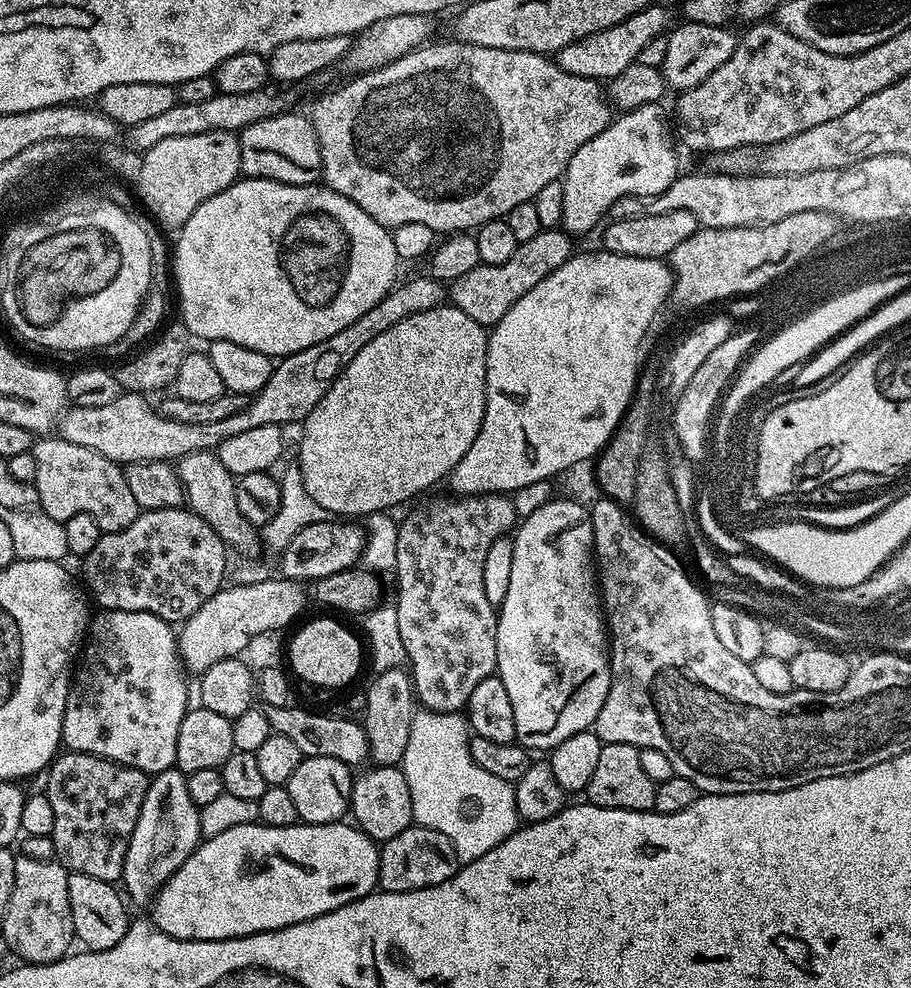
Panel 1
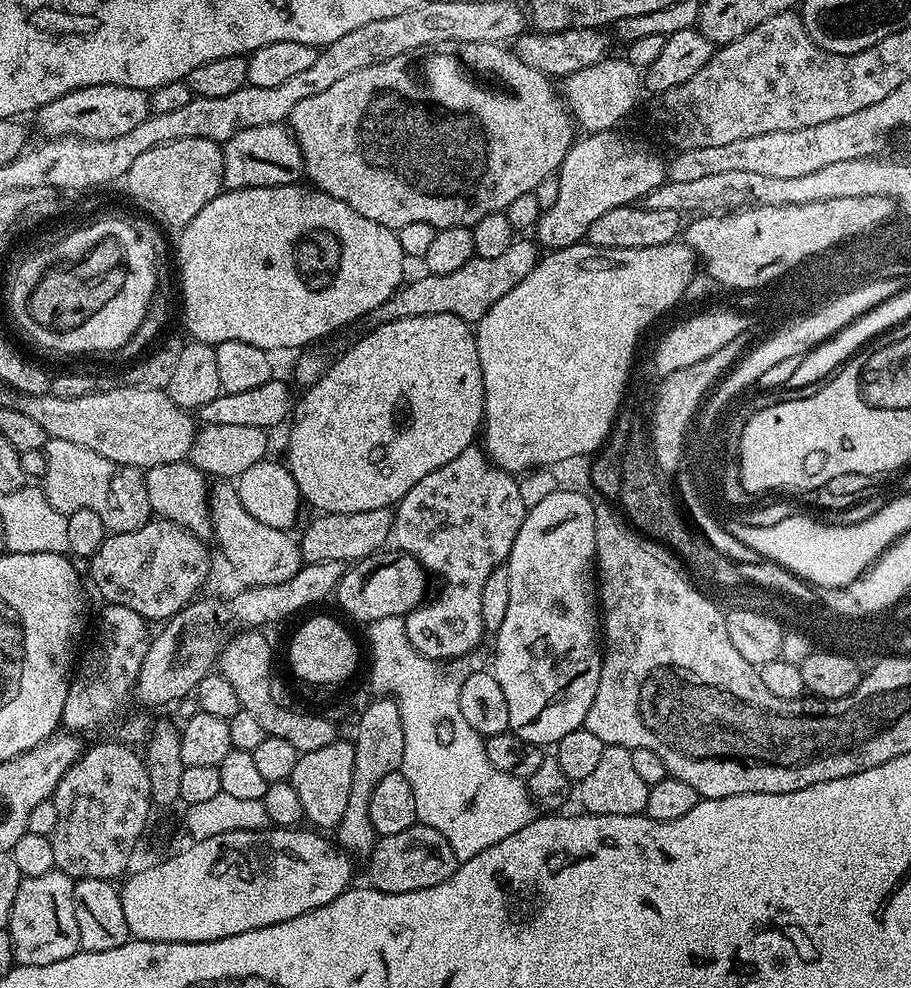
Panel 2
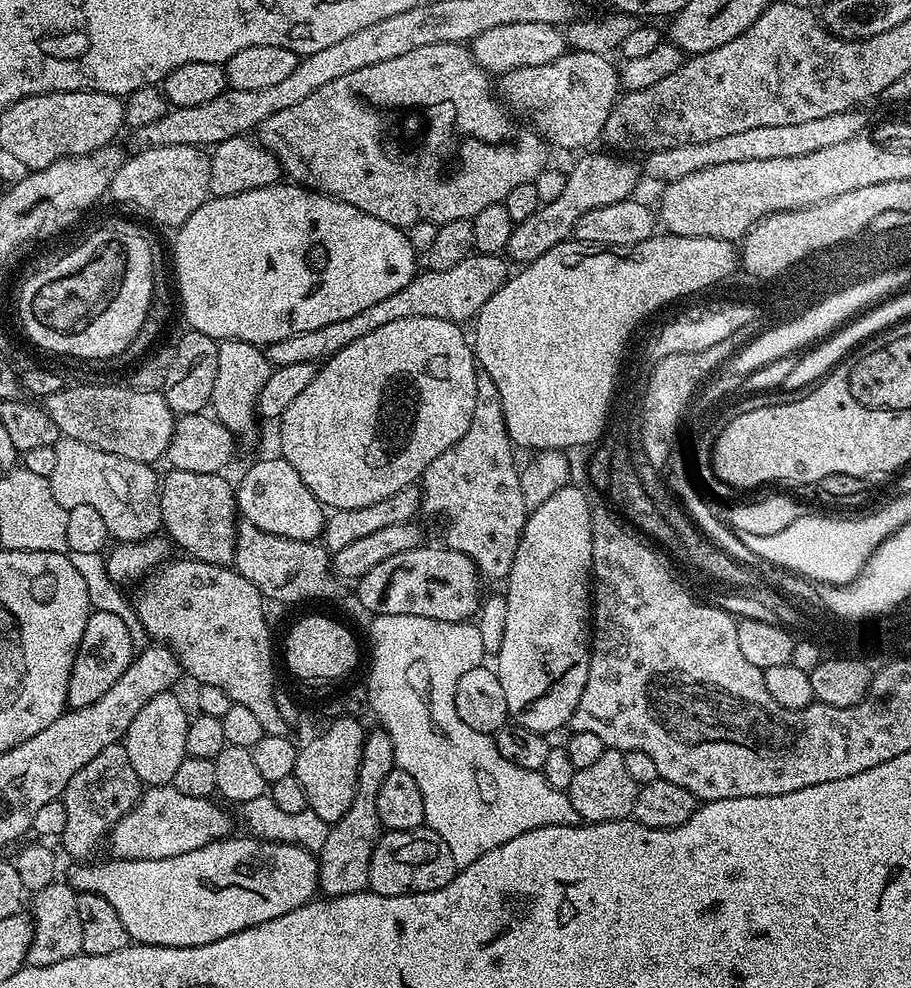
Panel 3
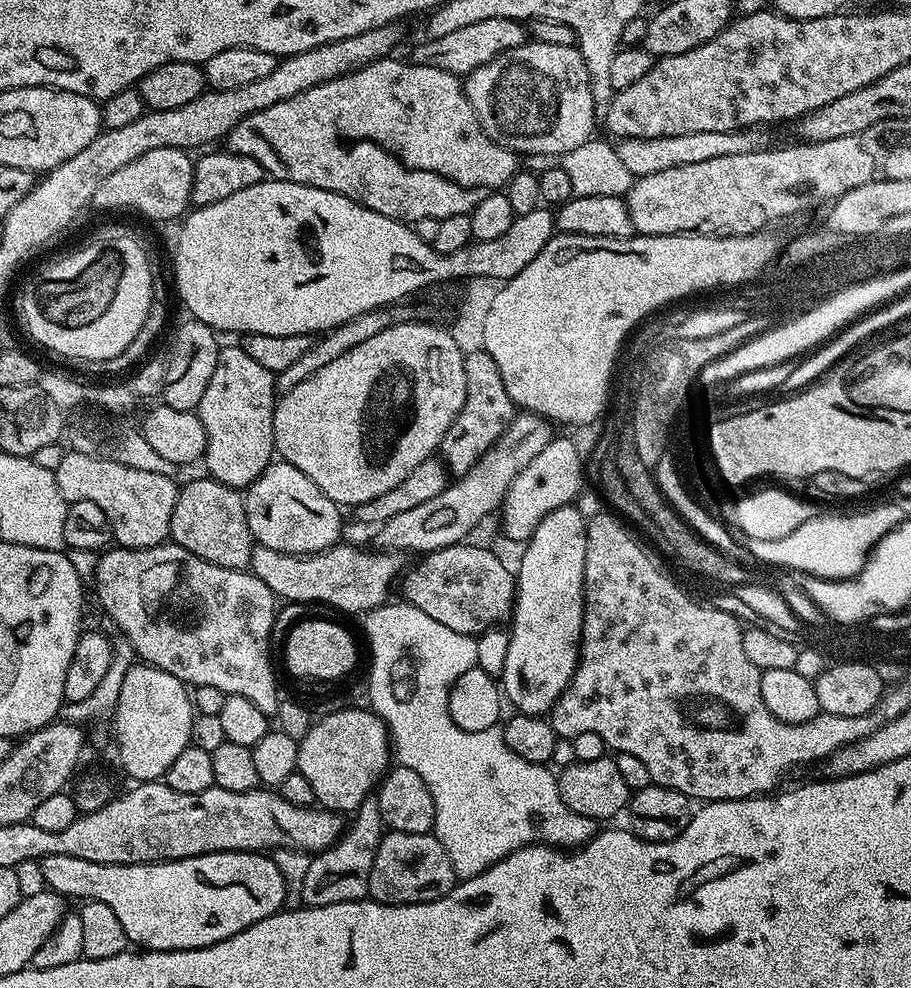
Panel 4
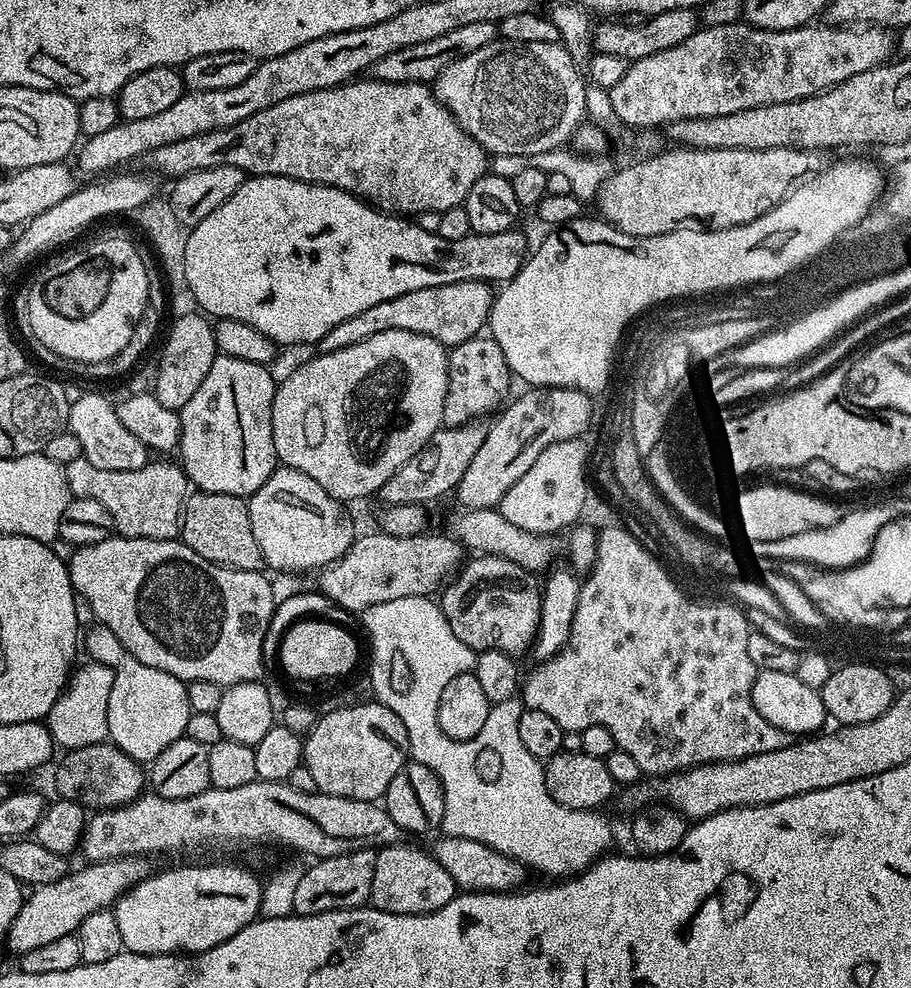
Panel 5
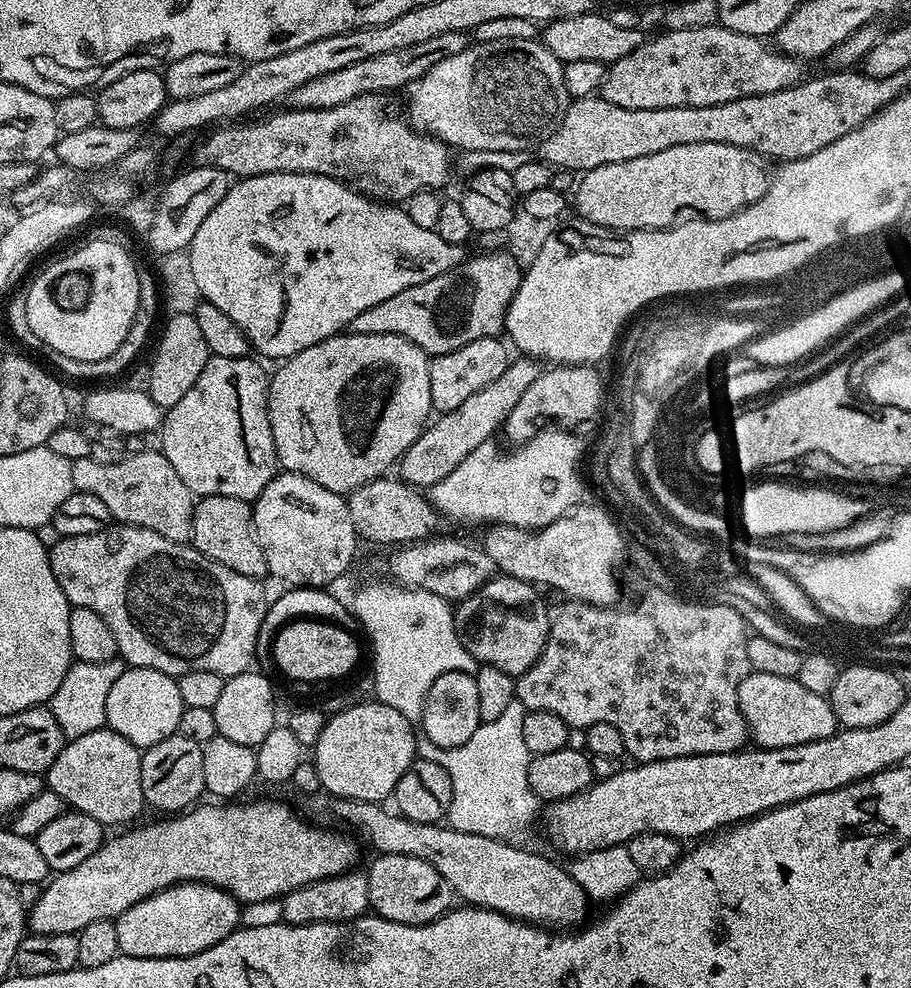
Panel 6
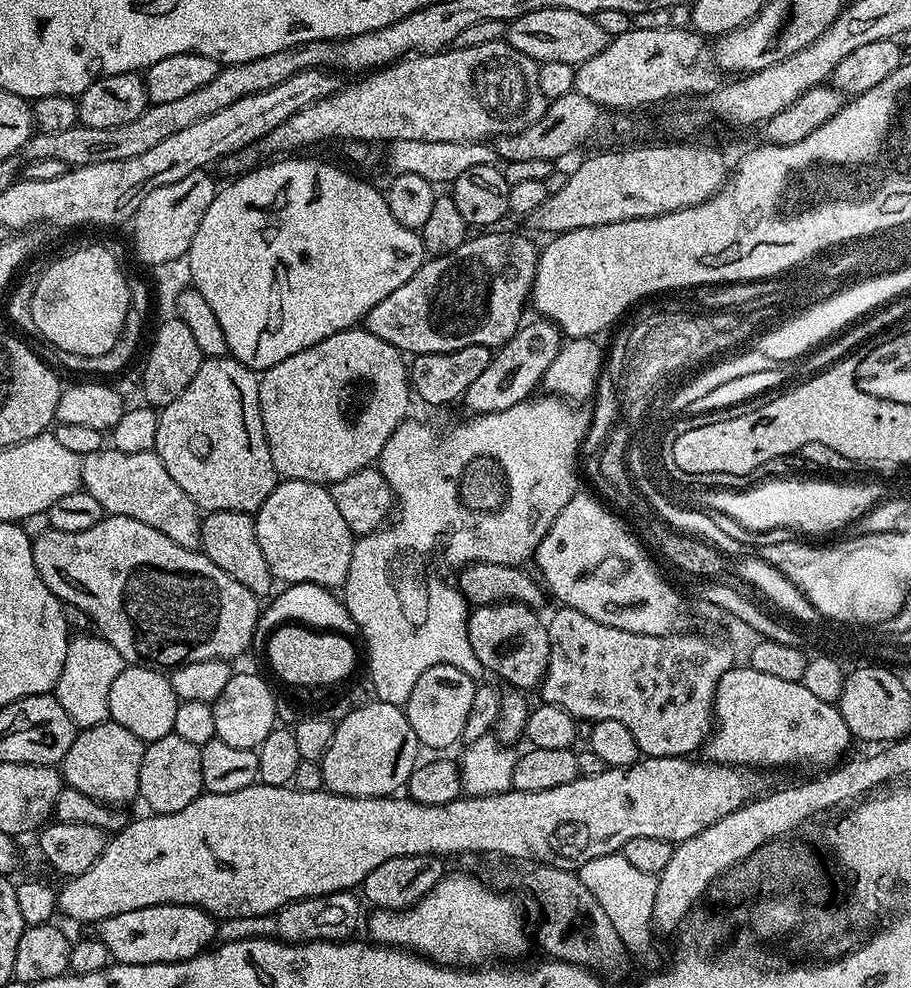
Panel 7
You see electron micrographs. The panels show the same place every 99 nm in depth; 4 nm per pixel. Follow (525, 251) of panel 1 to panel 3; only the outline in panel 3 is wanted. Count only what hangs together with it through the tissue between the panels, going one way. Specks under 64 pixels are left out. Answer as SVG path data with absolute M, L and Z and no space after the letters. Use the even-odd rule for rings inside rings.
M473 254L462 258L458 266L450 270L417 271L416 277L398 294L390 294L390 298L382 298L382 302L374 302L362 314L354 314L354 318L342 318L342 322L330 322L330 326L318 326L318 330L306 330L294 334L290 338L282 338L282 342L267 345L266 355L269 365L281 368L294 366L298 362L310 362L319 365L329 360L338 350L346 350L350 342L358 342L358 338L366 338L378 326L386 326L386 322L398 322L398 318L442 318L457 322L471 321L490 302L490 298L510 275L510 264L503 255L485 256Z

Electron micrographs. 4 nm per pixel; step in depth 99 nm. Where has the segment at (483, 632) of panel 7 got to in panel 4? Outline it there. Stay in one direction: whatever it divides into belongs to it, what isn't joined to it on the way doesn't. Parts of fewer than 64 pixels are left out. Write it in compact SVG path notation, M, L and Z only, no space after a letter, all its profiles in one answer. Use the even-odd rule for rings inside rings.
M461 542L421 555L417 559L420 561L403 573L398 588L404 591L407 603L418 606L442 626L477 637L511 617L516 603L516 577L513 569L508 569L490 549L472 543Z

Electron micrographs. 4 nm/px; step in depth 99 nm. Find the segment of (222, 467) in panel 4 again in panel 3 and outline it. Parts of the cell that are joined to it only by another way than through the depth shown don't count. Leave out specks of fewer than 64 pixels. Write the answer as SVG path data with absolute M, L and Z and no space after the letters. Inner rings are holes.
M222 340L219 346L218 378L214 378L211 411L232 431L233 436L252 436L258 425L256 403L270 371L267 355L257 345L241 340Z

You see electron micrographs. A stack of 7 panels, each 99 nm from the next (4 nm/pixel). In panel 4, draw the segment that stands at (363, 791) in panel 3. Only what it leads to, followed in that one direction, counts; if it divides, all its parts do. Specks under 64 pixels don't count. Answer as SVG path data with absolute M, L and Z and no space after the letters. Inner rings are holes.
M374 798L364 800L347 821L340 839L326 851L317 852L312 856L310 870L306 870L306 878L302 878L299 899L304 899L301 901L309 908L365 899L370 886L370 866L374 866L374 854L385 831L386 825L378 802Z

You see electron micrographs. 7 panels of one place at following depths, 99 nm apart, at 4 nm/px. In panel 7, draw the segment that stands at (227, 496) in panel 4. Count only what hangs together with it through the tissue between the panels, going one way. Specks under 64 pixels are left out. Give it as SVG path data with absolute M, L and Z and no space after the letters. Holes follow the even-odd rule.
M218 510L207 513L200 521L199 551L210 558L218 570L226 570L234 582L242 582L242 586L246 586L246 590L258 598L264 598L274 585L272 571L270 566L266 566L266 557L262 554L262 546L258 546L256 521L251 512Z

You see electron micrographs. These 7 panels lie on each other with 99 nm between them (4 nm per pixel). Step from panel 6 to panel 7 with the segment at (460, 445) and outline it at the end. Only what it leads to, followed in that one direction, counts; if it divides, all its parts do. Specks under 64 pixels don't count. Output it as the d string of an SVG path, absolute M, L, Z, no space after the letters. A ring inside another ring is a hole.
M536 318L533 324L525 323L503 346L495 349L490 366L486 366L482 375L475 382L470 382L464 391L462 404L472 414L501 412L510 410L510 406L518 406L541 387L546 370L550 370L550 362L554 362L561 343L562 333L552 321Z

